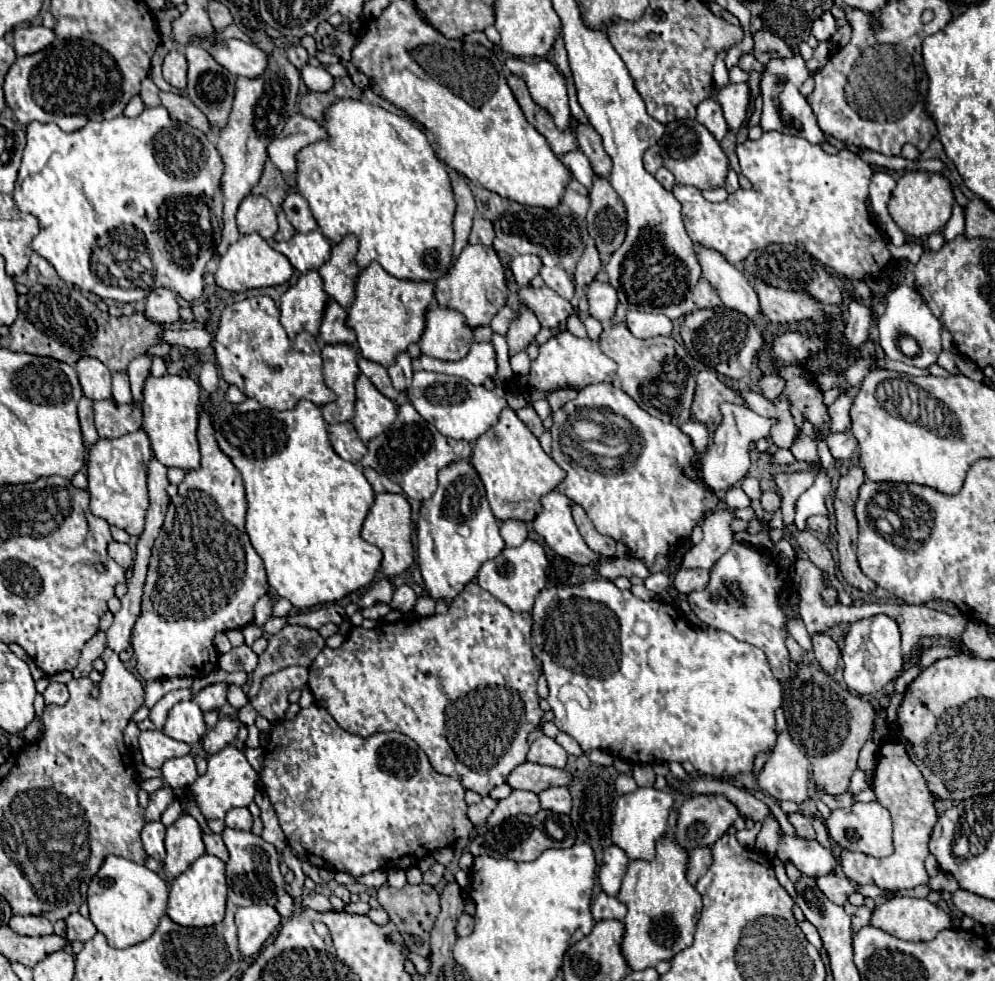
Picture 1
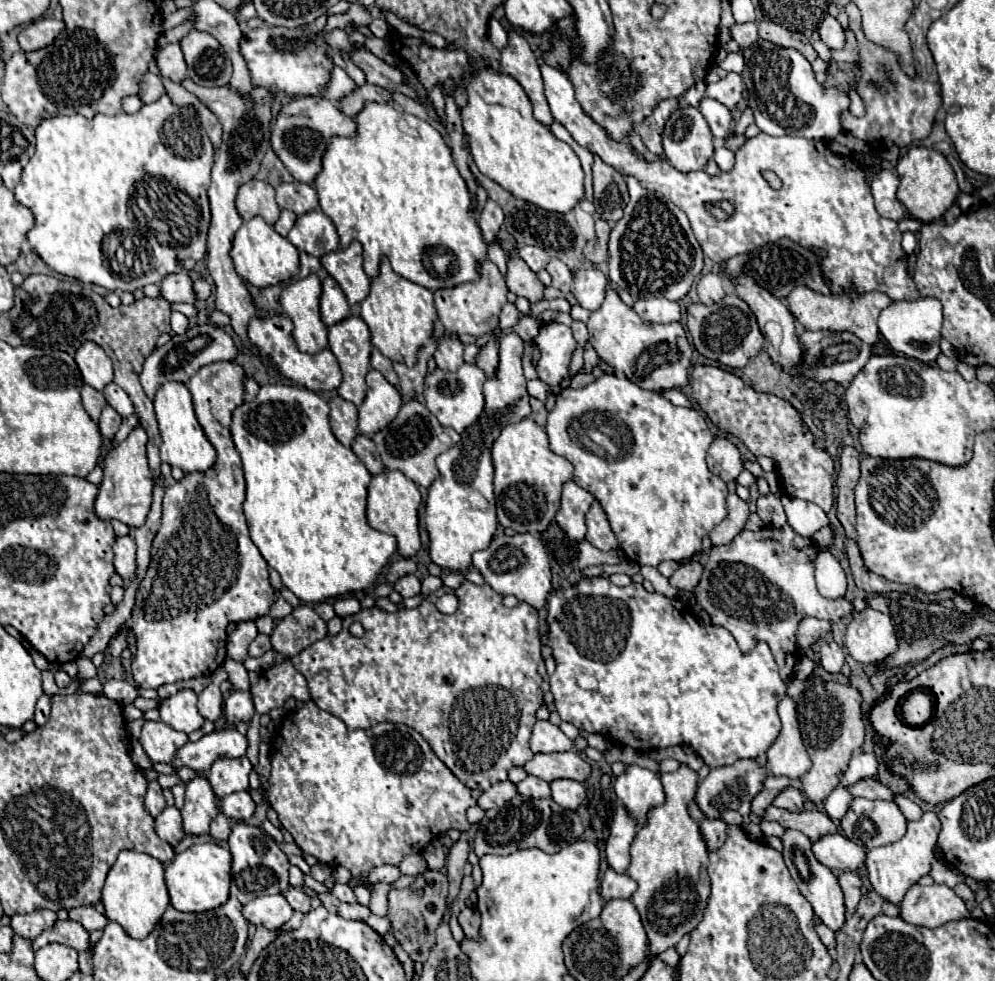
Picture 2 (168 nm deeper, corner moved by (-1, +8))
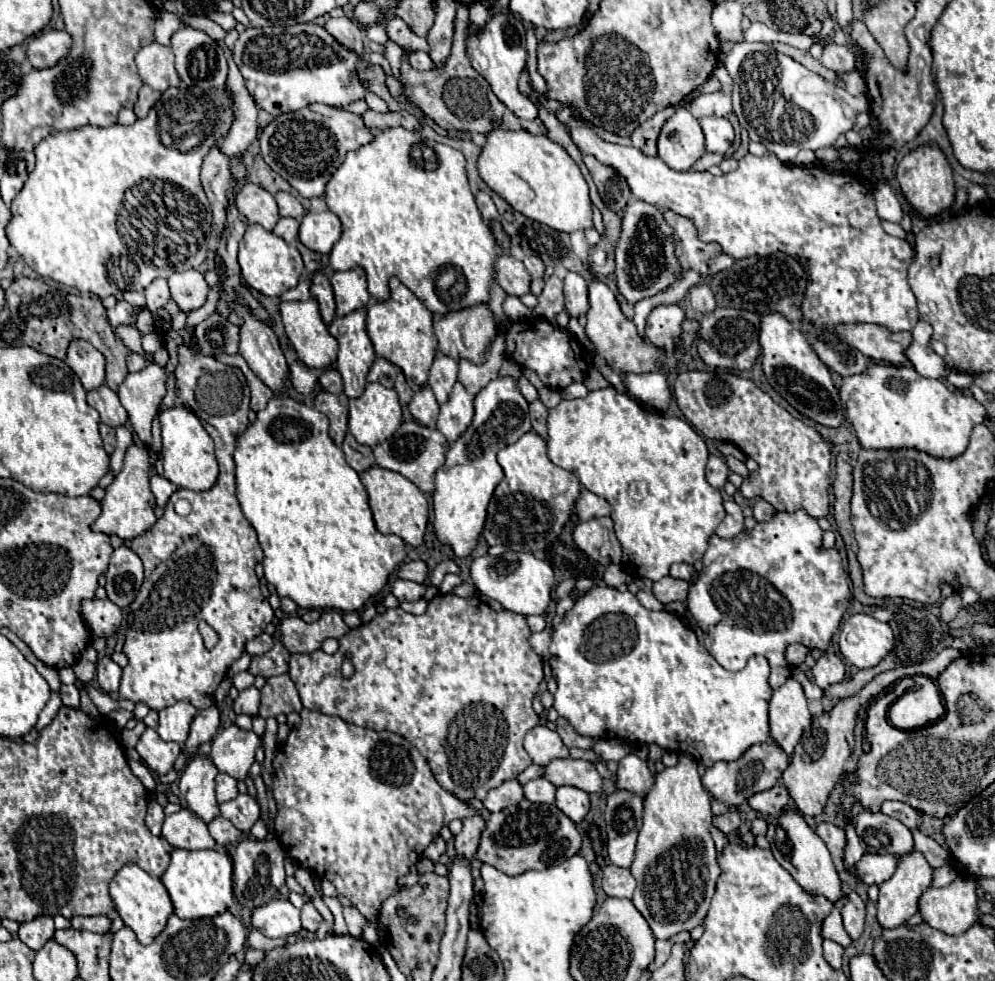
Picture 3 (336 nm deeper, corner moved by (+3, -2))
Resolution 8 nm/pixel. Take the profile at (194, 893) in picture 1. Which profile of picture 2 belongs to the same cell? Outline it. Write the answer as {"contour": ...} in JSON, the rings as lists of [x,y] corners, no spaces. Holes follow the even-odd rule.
{"contour":[[[215,843],[193,845],[183,853],[175,855],[175,859],[165,867],[165,881],[171,897],[171,905],[177,911],[209,911],[217,909],[229,899],[229,883],[231,883],[231,853]]]}

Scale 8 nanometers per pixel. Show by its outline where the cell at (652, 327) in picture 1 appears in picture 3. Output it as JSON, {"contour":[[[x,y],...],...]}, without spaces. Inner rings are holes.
{"contour":[[[661,305],[661,307],[655,307],[649,313],[647,327],[645,327],[645,337],[651,343],[669,349],[675,343],[677,335],[681,333],[683,319],[685,319],[685,313],[677,305]]]}

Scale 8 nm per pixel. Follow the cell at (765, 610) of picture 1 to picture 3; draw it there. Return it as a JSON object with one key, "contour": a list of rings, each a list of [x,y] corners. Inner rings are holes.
{"contour":[[[805,511],[777,513],[773,521],[757,523],[751,533],[743,531],[733,539],[711,535],[709,549],[703,555],[705,567],[689,589],[687,607],[705,633],[707,651],[725,669],[741,671],[749,657],[763,655],[771,665],[769,685],[771,689],[777,689],[791,677],[791,669],[785,659],[785,649],[789,643],[797,641],[809,649],[827,649],[847,611],[849,587],[837,549],[823,549],[821,537],[823,529]]]}

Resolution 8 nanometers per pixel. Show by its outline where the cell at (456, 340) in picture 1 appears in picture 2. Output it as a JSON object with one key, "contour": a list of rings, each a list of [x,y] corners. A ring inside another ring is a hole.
{"contour":[[[445,337],[439,343],[433,357],[437,361],[437,367],[443,369],[443,371],[449,371],[449,373],[455,373],[465,363],[463,361],[463,345],[461,345],[461,341],[451,339],[451,337]]]}

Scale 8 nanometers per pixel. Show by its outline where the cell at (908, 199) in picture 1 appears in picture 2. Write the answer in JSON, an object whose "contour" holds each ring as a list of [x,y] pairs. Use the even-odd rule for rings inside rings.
{"contour":[[[911,147],[899,159],[897,173],[901,179],[897,199],[907,207],[911,217],[915,217],[923,223],[939,221],[943,217],[943,213],[955,203],[955,197],[959,193],[959,185],[957,185],[953,167],[949,165],[949,161],[941,153],[927,149],[927,147]]]}

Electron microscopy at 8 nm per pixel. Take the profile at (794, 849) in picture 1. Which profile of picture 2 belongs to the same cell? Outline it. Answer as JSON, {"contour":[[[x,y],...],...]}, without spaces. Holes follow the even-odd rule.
{"contour":[[[835,833],[835,835],[825,835],[819,841],[813,843],[813,853],[815,857],[823,863],[829,865],[835,873],[843,871],[857,871],[859,867],[865,867],[865,855],[867,851],[853,843],[851,839]]]}

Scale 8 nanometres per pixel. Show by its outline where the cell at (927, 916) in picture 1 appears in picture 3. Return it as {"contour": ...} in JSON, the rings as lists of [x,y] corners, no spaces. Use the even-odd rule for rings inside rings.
{"contour":[[[959,875],[949,887],[929,887],[919,899],[923,923],[947,935],[961,935],[977,921],[975,879]]]}

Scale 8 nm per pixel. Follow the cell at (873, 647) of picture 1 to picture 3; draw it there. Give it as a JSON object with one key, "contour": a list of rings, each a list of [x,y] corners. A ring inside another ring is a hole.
{"contour":[[[865,613],[851,615],[839,635],[841,655],[857,669],[875,667],[893,649],[893,631]]]}

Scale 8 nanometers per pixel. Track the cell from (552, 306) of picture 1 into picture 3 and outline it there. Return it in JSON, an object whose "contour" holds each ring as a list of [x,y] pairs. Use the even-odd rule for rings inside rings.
{"contour":[[[501,255],[497,259],[499,267],[499,285],[503,287],[503,291],[507,295],[515,295],[515,297],[523,297],[525,293],[529,293],[529,285],[531,285],[531,277],[525,271],[525,265],[521,261],[517,261],[511,255]]]}

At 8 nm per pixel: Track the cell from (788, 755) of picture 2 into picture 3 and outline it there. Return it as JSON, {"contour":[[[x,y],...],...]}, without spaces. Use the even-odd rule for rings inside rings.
{"contour":[[[789,677],[783,687],[773,691],[769,705],[771,739],[791,757],[795,745],[801,739],[803,729],[811,723],[807,699],[801,685]]]}

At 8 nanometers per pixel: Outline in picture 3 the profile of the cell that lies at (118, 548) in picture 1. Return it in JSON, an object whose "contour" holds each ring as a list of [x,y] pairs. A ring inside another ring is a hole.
{"contour":[[[121,545],[113,551],[105,577],[109,601],[119,607],[127,607],[143,583],[143,563],[129,547]]]}

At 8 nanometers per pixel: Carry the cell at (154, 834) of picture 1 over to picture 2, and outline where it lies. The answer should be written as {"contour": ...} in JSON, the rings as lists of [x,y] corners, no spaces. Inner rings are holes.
{"contour":[[[165,807],[161,815],[155,819],[155,827],[157,827],[157,835],[173,847],[177,847],[179,841],[185,837],[183,817],[177,807]]]}

